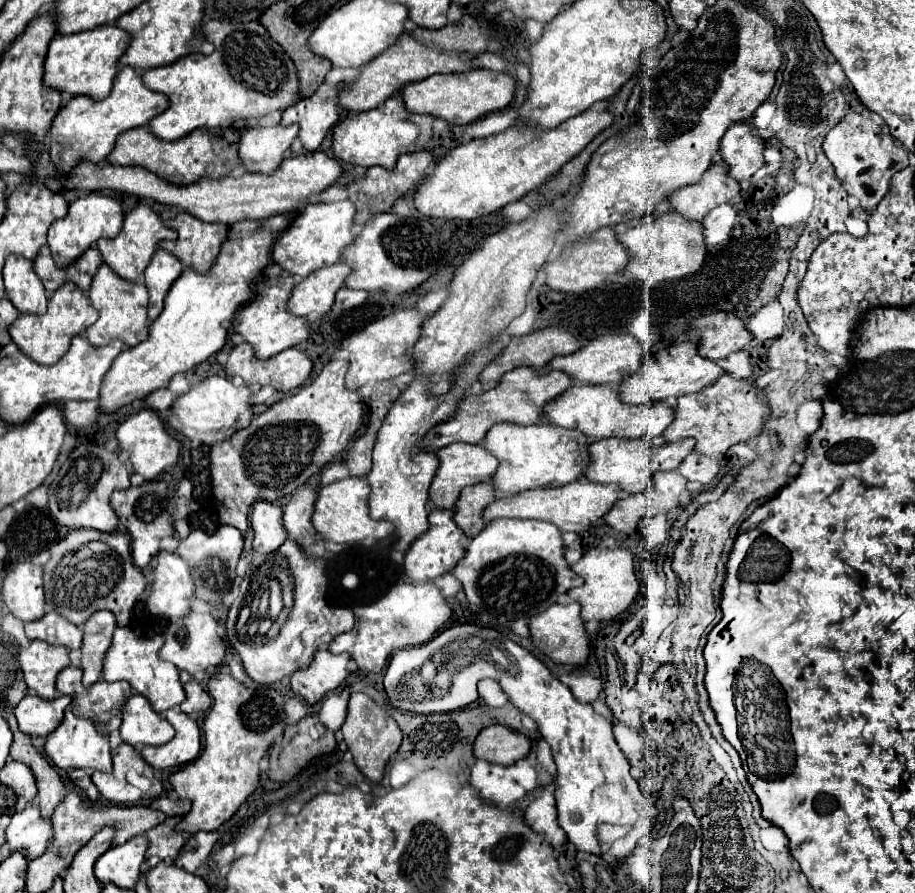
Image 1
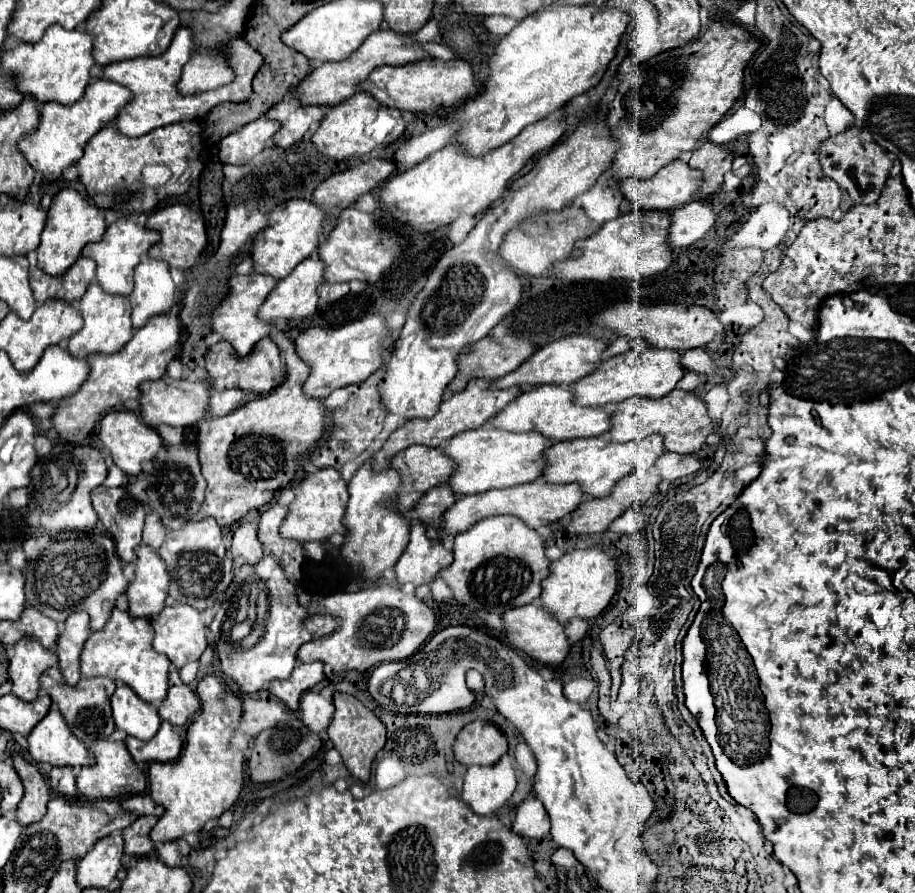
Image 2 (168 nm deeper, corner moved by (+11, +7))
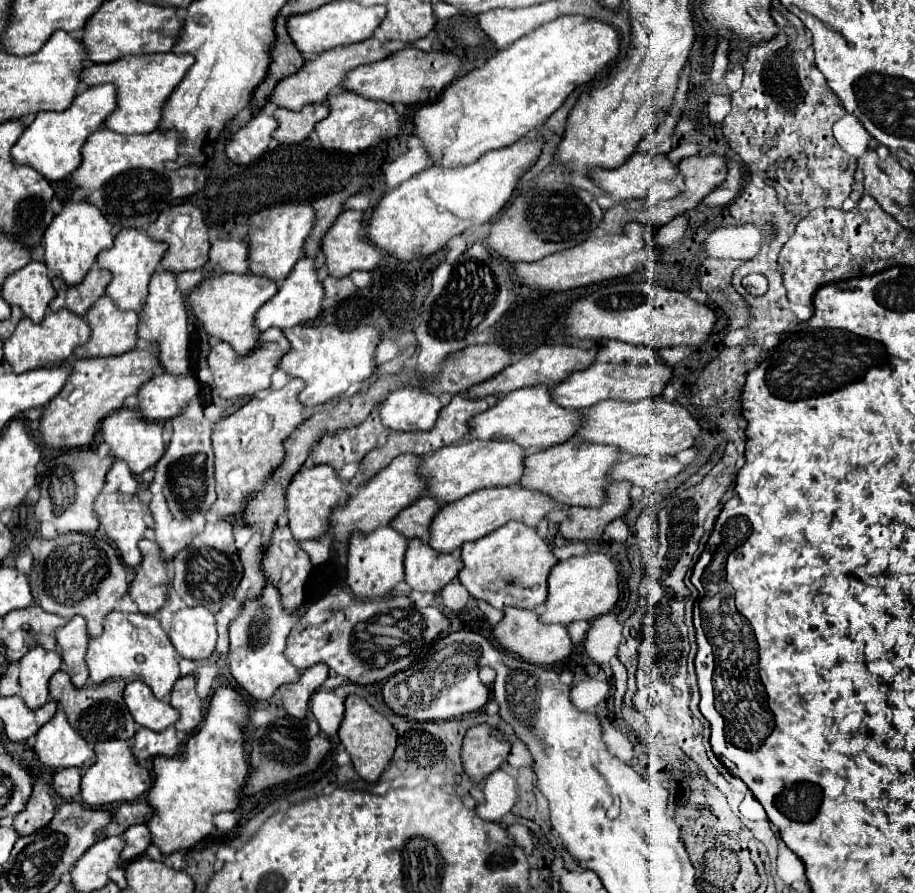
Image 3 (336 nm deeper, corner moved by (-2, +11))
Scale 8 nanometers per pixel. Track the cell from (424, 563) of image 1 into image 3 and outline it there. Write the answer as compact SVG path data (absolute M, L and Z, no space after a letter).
M411 540L405 554L405 580L413 590L437 594L457 576L461 566L461 560L451 554L439 554L421 540Z

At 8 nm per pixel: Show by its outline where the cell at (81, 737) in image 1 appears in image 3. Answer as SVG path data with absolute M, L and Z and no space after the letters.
M63 708L35 734L33 746L37 758L49 768L79 768L85 770L95 762L95 752L69 726Z

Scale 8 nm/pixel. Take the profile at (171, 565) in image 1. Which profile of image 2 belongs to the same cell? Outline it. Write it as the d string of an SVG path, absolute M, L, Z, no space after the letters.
M146 544L136 548L138 564L136 578L128 586L128 602L130 614L134 616L154 616L164 608L164 600L168 596L170 572L166 570L166 562L158 556L158 552Z

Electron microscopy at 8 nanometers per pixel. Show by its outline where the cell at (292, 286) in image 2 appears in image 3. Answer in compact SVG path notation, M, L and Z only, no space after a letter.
M303 258L293 266L291 274L285 278L285 282L277 290L277 294L267 304L263 304L263 308L259 308L257 318L255 318L255 328L259 332L263 332L271 326L285 330L285 328L303 324L307 320L313 320L321 312L321 300L323 300L323 286L319 280L319 272L315 270L315 260Z

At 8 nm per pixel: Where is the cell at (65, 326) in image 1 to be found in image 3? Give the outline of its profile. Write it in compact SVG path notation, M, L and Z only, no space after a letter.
M59 310L59 312L49 312L41 324L33 324L29 318L21 318L17 324L17 330L13 336L5 342L5 354L3 360L11 364L11 368L21 374L27 370L43 368L43 366L59 366L69 358L69 354L85 344L91 336L91 328L87 328L87 322L81 316L75 316L73 312Z

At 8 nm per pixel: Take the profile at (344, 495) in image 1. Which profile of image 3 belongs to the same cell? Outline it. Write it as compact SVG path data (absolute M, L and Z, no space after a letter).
M313 466L301 468L293 474L291 484L287 486L287 518L289 530L295 540L313 540L327 532L329 528L329 514L335 506L343 506L347 502L345 482L337 476L331 466Z

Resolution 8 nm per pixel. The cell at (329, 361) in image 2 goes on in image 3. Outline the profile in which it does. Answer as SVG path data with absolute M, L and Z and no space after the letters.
M295 326L283 332L291 342L291 350L281 358L279 368L291 378L301 378L305 388L299 392L299 402L305 408L319 406L337 394L345 394L351 384L367 380L375 372L373 352L379 342L375 328L359 326L349 332L341 332L335 326Z

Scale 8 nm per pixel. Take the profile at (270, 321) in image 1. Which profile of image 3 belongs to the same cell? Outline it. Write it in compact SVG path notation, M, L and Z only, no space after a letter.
M221 274L213 278L205 278L191 294L189 294L189 308L191 314L201 322L209 336L215 336L227 344L237 354L247 354L255 348L257 342L257 328L253 326L255 312L275 296L277 284L273 280L265 280L263 276L251 274Z

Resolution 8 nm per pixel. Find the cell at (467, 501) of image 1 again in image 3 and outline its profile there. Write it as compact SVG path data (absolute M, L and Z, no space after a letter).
M423 496L419 500L415 500L413 504L409 504L407 508L403 508L393 520L391 520L391 528L395 528L399 534L403 532L405 538L419 538L421 542L429 542L429 526L431 520L435 516L435 512L439 510L439 502L435 502L435 498L431 496Z

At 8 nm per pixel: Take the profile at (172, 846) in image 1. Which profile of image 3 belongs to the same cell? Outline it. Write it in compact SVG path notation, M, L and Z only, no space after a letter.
M137 824L137 826L127 828L123 838L125 838L125 848L121 852L121 862L135 860L151 844L151 834L149 834L149 828L145 824Z

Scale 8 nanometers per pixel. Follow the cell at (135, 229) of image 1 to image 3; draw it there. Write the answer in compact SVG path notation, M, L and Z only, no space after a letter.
M129 228L129 230L121 230L115 236L113 248L103 250L97 256L99 268L109 270L113 274L113 280L107 286L107 296L109 296L109 290L111 290L111 300L117 304L119 310L133 310L133 312L141 312L143 310L151 272L155 272L159 268L159 262L161 262L165 250L167 250L167 246L163 242L151 240L143 230Z

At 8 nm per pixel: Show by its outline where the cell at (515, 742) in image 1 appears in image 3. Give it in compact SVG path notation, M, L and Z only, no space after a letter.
M473 726L467 730L461 746L463 770L473 782L481 782L507 760L509 750L509 742L499 736L491 726Z

